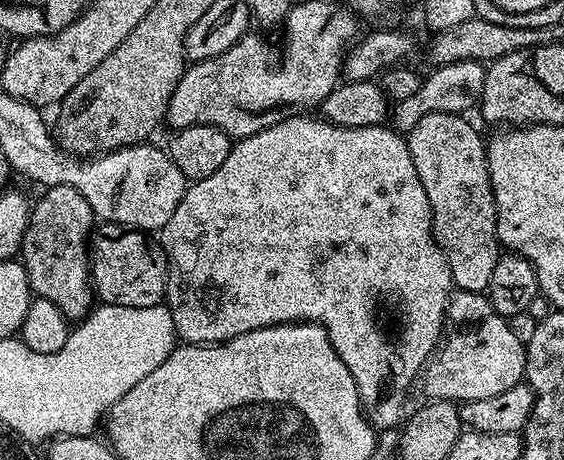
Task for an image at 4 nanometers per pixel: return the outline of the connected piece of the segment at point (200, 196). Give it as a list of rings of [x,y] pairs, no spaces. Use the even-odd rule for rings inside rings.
[[[314,115],[289,117],[280,123],[276,123],[272,127],[261,129],[259,133],[253,134],[251,137],[235,140],[233,144],[231,144],[228,159],[224,159],[223,165],[220,166],[215,173],[208,175],[208,179],[200,179],[199,181],[187,184],[186,194],[180,199],[180,207],[176,207],[176,211],[172,211],[172,219],[168,219],[168,223],[160,230],[160,244],[162,250],[166,252],[166,262],[168,263],[166,299],[164,304],[172,315],[175,334],[187,345],[219,345],[221,341],[227,341],[236,335],[244,335],[248,331],[264,329],[269,325],[292,325],[295,323],[323,325],[323,327],[326,328],[328,339],[336,351],[336,355],[340,355],[340,359],[344,359],[344,367],[348,367],[348,371],[352,371],[352,379],[358,388],[358,398],[368,410],[369,420],[373,422],[379,430],[381,430],[380,428],[390,429],[393,425],[395,425],[395,427],[401,426],[412,416],[415,407],[425,405],[427,401],[452,401],[461,403],[463,401],[475,401],[476,399],[488,399],[492,395],[500,395],[500,391],[508,391],[508,387],[516,387],[517,385],[523,384],[526,376],[526,347],[523,338],[518,338],[517,331],[510,326],[513,324],[511,324],[507,318],[502,317],[492,307],[489,296],[483,295],[482,293],[469,293],[468,291],[464,291],[456,283],[456,279],[452,279],[452,271],[448,267],[448,263],[444,259],[444,255],[440,251],[440,247],[434,238],[434,224],[432,223],[432,215],[430,214],[428,195],[424,195],[424,183],[420,183],[420,175],[416,175],[416,163],[412,163],[412,155],[408,151],[406,137],[399,133],[397,129],[387,127],[385,124],[373,125],[372,127],[340,127],[339,125],[333,125],[331,121],[327,121],[321,116],[310,116]],[[385,305],[391,305],[391,307],[398,312],[398,330],[395,331],[394,337],[382,326],[382,321],[378,318]]]

